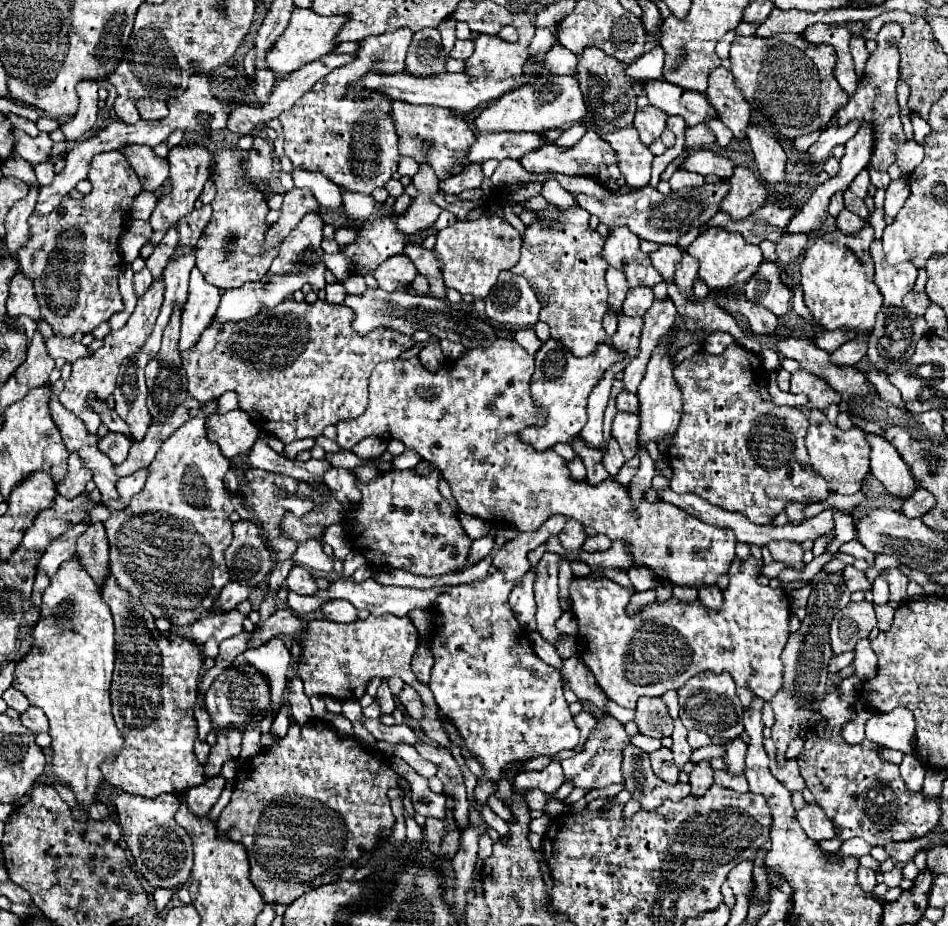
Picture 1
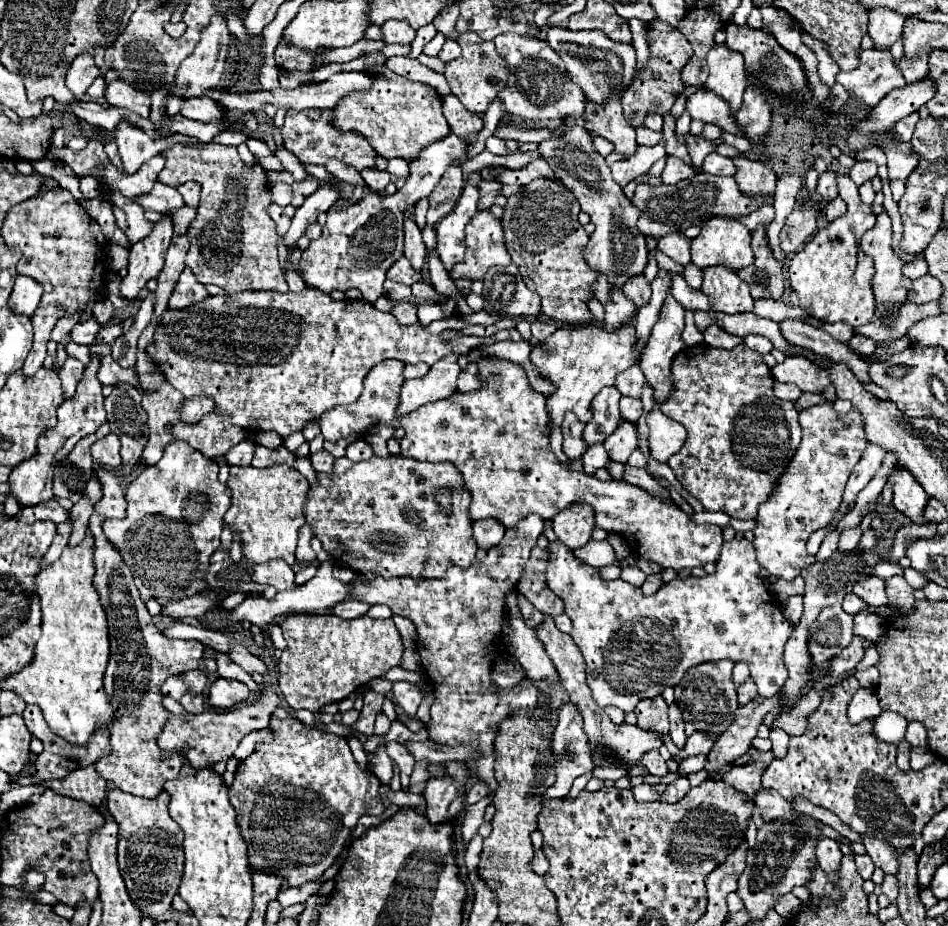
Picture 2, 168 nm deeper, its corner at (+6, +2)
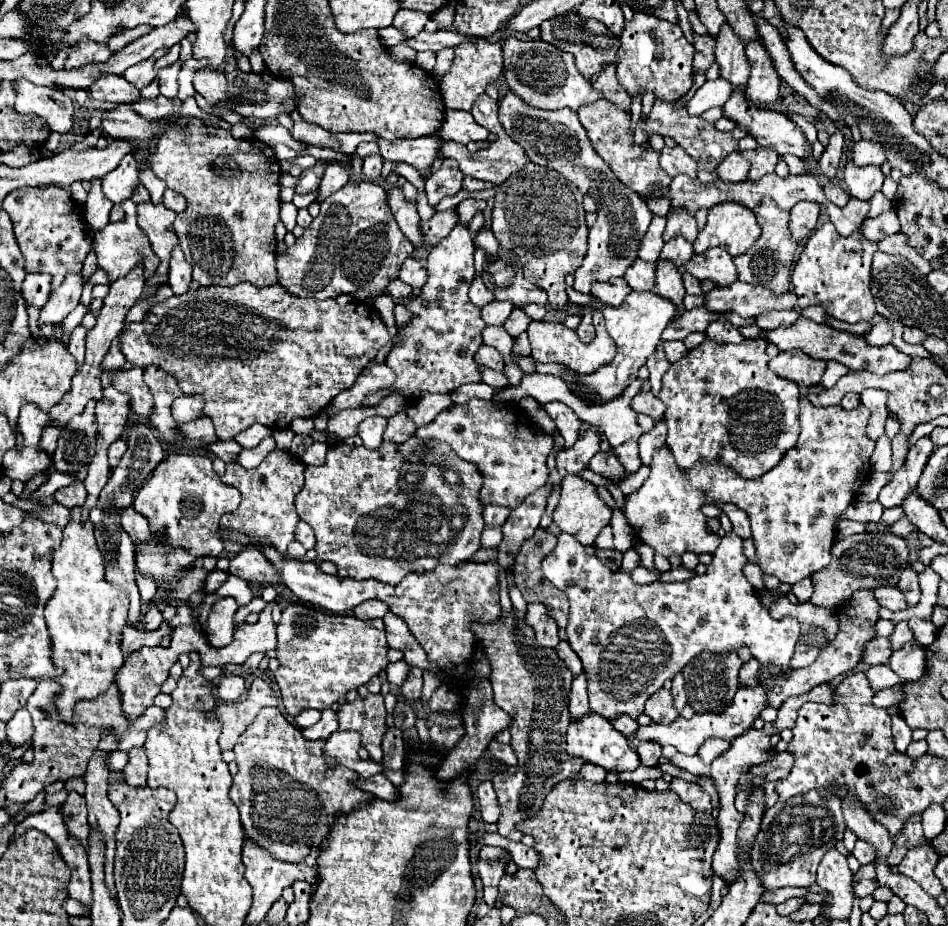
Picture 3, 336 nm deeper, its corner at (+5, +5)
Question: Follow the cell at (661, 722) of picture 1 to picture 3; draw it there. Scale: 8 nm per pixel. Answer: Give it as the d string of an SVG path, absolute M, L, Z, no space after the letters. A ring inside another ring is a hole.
M662 688L654 696L650 696L650 700L646 702L644 714L648 714L658 724L670 724L674 718L678 718L678 710L674 708L674 700L672 700L670 690Z

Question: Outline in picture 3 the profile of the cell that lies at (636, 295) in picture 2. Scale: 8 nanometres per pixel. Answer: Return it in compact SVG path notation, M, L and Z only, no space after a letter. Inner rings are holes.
M636 258L632 266L626 270L624 278L632 290L648 292L654 288L654 270L656 270L656 264Z

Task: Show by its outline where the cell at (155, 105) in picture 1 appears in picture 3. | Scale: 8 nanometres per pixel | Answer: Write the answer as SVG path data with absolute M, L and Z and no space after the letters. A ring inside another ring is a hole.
M102 74L98 80L92 82L88 90L94 100L112 104L132 104L134 100L140 98L140 92L130 82L116 74Z

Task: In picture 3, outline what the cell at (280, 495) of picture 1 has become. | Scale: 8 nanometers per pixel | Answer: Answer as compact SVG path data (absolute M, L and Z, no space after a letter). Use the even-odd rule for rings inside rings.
M276 448L254 470L246 470L238 464L226 464L222 482L238 488L242 494L242 502L234 512L222 516L220 524L228 530L236 530L246 536L258 536L258 538L266 536L272 540L272 544L278 548L278 552L284 554L286 546L294 540L294 530L298 524L294 498L302 490L302 484L304 484L302 460L286 450Z

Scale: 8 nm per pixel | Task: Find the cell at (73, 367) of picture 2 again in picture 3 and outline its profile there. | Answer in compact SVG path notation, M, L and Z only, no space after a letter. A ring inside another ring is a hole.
M80 324L72 330L70 334L70 340L68 340L68 350L70 354L78 360L78 366L82 366L85 358L85 338L86 338L86 329Z

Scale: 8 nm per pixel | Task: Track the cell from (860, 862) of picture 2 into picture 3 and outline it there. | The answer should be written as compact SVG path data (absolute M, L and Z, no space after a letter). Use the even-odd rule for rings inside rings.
M858 840L856 846L854 846L854 850L852 850L852 854L854 854L856 860L864 866L864 864L870 864L870 862L874 860L874 856L876 856L874 850L876 850L876 848L874 848L872 844L868 844L868 842L864 842L864 840Z

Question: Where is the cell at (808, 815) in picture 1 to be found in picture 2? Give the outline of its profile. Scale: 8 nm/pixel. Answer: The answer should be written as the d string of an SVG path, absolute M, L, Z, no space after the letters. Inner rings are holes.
M821 837L817 841L817 861L823 867L823 871L829 875L829 879L833 879L833 875L837 873L839 861L841 861L841 849L839 843L829 839L829 837Z

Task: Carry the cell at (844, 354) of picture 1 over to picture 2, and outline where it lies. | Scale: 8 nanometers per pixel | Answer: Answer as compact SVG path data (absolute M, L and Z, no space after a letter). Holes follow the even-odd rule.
M853 335L851 341L847 343L847 347L857 355L871 355L877 349L877 341L873 341L869 337L863 337L863 335Z

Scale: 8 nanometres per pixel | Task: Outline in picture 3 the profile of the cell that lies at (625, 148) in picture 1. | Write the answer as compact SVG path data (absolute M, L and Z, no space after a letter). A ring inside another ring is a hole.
M604 64L602 72L592 78L592 84L594 84L594 90L602 92L606 100L618 104L620 108L626 108L626 110L630 108L630 94L620 86L614 64Z

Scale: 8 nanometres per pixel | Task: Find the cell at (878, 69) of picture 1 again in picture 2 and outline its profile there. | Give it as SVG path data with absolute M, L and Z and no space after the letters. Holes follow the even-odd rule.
M873 9L869 11L869 35L875 43L875 49L889 49L903 31L903 15L891 9Z

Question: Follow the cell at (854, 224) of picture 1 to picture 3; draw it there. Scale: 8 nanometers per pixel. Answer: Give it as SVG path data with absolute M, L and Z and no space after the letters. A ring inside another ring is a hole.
M824 182L822 184L822 188L824 188L824 194L826 194L826 198L830 200L830 202L834 202L836 206L846 206L848 204L848 200L850 200L850 196L848 196L848 192L840 186L840 184L836 184L836 182Z

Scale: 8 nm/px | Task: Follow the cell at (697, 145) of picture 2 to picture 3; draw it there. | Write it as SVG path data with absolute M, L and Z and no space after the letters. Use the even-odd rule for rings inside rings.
M656 98L652 112L648 114L646 122L644 122L644 130L648 132L648 136L652 134L660 134L660 136L670 136L676 142L686 142L688 140L688 154L698 160L698 180L702 180L704 184L718 180L718 164L732 152L738 150L738 140L732 138L730 132L718 132L714 124L702 120L700 116L686 116L684 108L678 108L672 102L666 102L662 98Z

